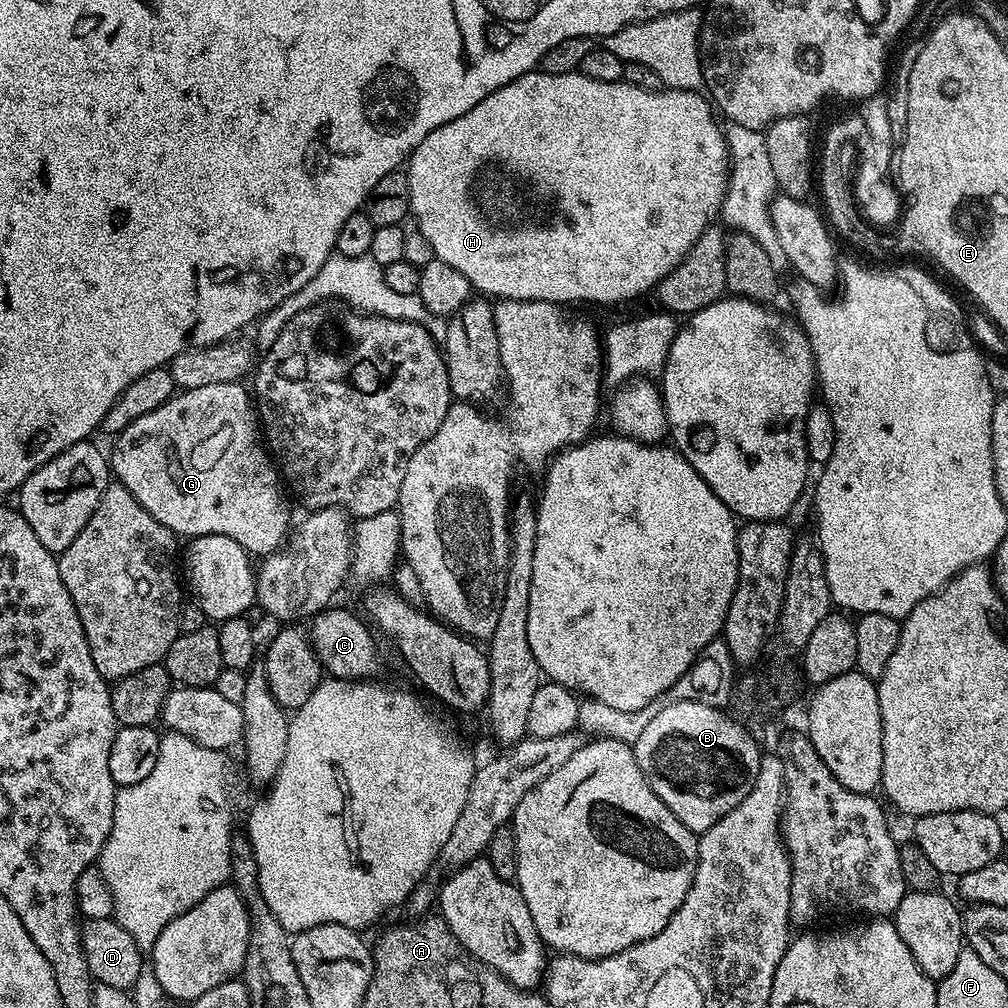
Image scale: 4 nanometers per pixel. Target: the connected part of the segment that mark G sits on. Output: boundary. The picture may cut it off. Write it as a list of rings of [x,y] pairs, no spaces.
[[[237,382],[235,384],[211,384],[210,386],[198,386],[177,391],[172,399],[162,406],[158,406],[158,410],[150,410],[150,414],[142,414],[142,418],[130,422],[130,426],[126,426],[126,430],[119,432],[115,437],[116,445],[113,446],[112,452],[110,451],[110,472],[113,477],[118,478],[118,483],[126,486],[126,490],[130,490],[130,494],[134,494],[134,498],[138,498],[138,502],[142,502],[142,506],[154,519],[162,522],[162,526],[169,528],[177,537],[225,535],[238,542],[253,557],[263,558],[271,556],[273,552],[277,551],[289,535],[288,504],[284,501],[285,489],[282,487],[278,469],[262,439],[262,425],[258,419],[256,405],[249,389],[247,392],[243,388],[244,386],[243,383]]]

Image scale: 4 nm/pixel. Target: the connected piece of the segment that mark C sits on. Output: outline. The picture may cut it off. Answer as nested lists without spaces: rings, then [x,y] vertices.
[[[336,607],[323,608],[311,617],[309,624],[312,625],[306,628],[321,669],[338,680],[372,680],[379,677],[376,675],[380,672],[380,652],[372,637],[373,629],[363,619],[360,621],[350,609]]]

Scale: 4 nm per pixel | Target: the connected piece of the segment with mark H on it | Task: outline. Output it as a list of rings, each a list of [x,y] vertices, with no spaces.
[[[533,70],[527,72],[525,76],[519,76],[514,82],[494,90],[494,94],[490,94],[490,98],[482,98],[482,102],[478,102],[478,106],[474,106],[474,110],[466,110],[466,114],[454,118],[454,122],[446,122],[446,126],[434,130],[434,134],[429,134],[422,141],[422,146],[414,149],[411,156],[408,157],[406,171],[410,186],[410,206],[412,207],[410,216],[413,221],[416,219],[415,231],[420,232],[422,238],[426,238],[426,242],[430,242],[430,250],[435,259],[446,262],[448,266],[454,266],[454,270],[458,270],[458,274],[462,274],[462,278],[466,278],[472,284],[473,289],[485,297],[496,296],[497,301],[541,300],[561,306],[572,306],[568,304],[620,304],[623,300],[632,300],[635,296],[642,295],[643,292],[651,293],[660,280],[666,278],[666,274],[670,274],[670,270],[674,270],[674,266],[678,266],[678,262],[682,262],[682,258],[686,258],[690,246],[694,246],[694,242],[698,242],[701,234],[717,219],[723,206],[724,192],[727,189],[729,161],[725,129],[722,127],[709,97],[699,91],[686,92],[681,88],[664,88],[659,92],[651,92],[642,90],[638,86],[630,86],[623,79],[618,81],[595,80],[584,76],[579,70],[566,74],[550,74],[543,70]]]

